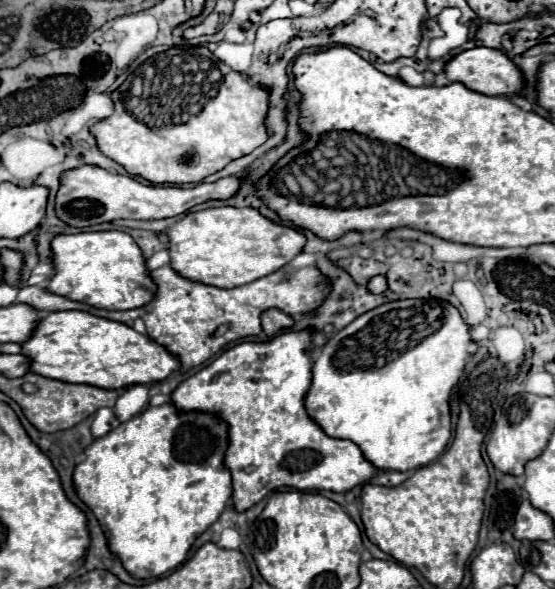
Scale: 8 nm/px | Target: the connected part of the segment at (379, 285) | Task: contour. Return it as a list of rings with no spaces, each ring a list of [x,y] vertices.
[[[375,275],[375,277],[371,277],[369,283],[367,283],[367,291],[369,291],[369,293],[379,295],[379,293],[383,293],[385,289],[387,289],[387,279],[385,279],[383,275]]]

